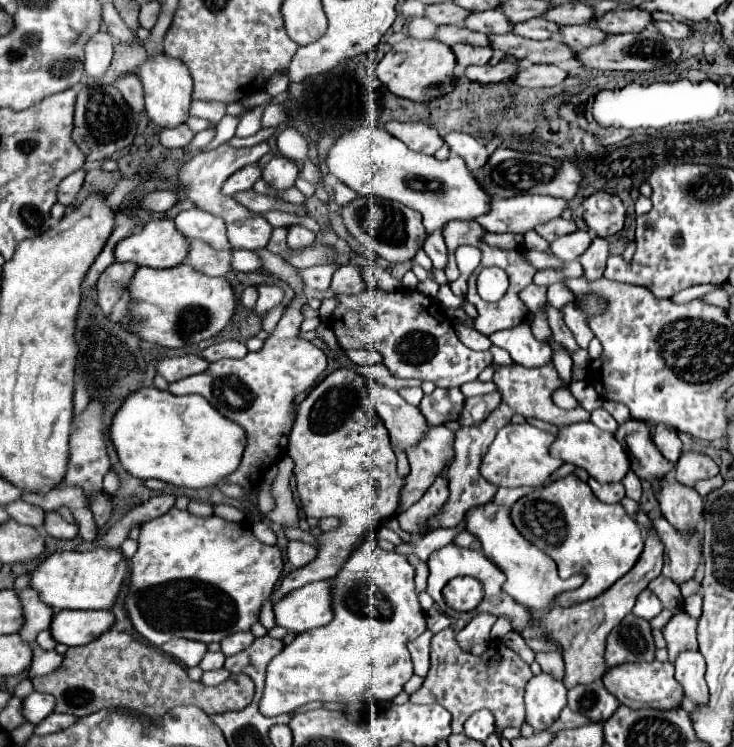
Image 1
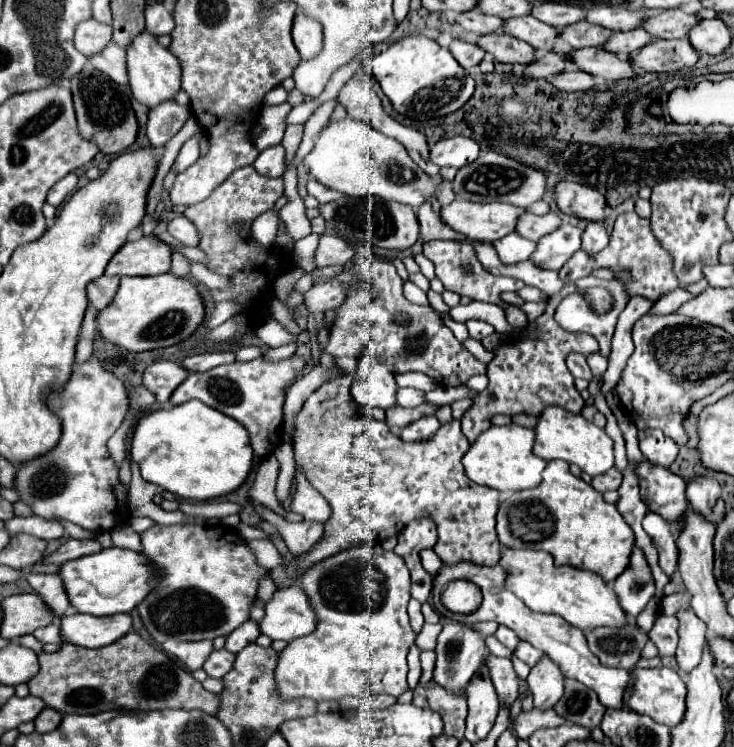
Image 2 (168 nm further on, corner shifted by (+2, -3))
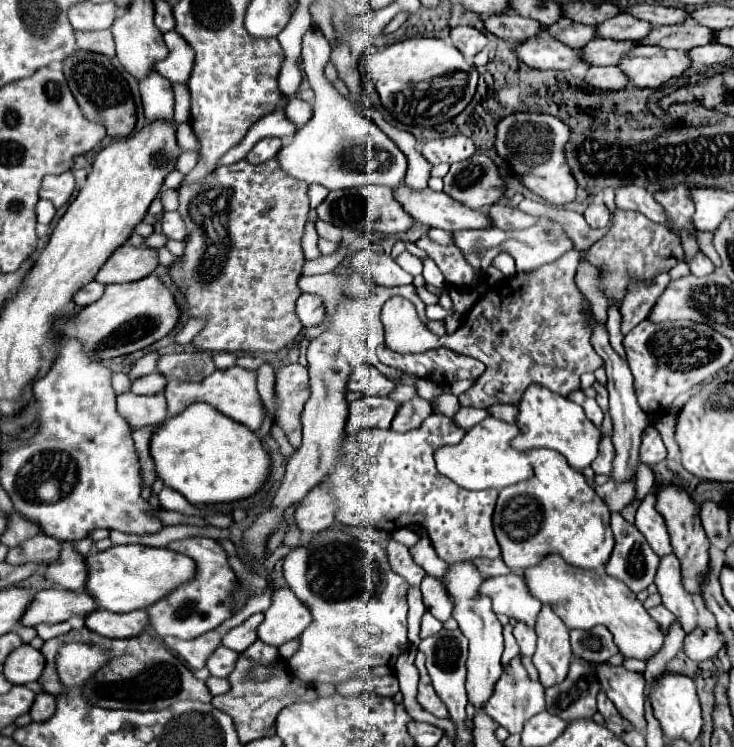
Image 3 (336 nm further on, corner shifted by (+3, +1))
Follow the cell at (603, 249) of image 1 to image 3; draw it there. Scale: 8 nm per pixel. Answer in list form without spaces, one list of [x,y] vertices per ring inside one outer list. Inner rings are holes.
[[[590,203],[588,209],[584,211],[584,219],[592,229],[600,229],[608,225],[608,209],[602,203]]]

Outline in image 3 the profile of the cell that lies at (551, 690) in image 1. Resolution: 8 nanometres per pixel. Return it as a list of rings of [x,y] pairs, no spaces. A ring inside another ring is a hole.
[[[546,605],[538,615],[536,635],[538,635],[538,647],[532,657],[532,663],[540,673],[542,687],[554,687],[562,683],[562,679],[568,673],[568,665],[572,661],[568,627]]]

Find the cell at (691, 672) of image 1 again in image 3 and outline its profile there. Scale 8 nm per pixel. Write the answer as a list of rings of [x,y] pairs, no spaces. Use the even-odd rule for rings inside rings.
[[[674,553],[660,559],[654,583],[662,595],[664,607],[674,613],[684,633],[688,635],[688,631],[694,631],[694,625],[698,625],[698,611],[694,607],[692,595],[682,587],[682,571]]]

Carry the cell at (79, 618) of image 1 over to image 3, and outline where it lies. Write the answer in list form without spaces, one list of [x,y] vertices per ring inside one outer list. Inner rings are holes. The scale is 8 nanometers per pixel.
[[[96,609],[92,611],[86,619],[86,627],[102,637],[134,637],[144,631],[148,623],[146,611],[132,611],[132,613],[112,613],[112,611],[102,611]]]

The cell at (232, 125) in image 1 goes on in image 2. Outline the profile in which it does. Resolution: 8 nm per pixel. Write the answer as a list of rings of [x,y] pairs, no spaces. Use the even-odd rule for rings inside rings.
[[[193,137],[187,139],[187,141],[183,143],[183,147],[181,147],[181,151],[179,151],[179,155],[177,155],[177,159],[175,159],[171,171],[175,171],[175,173],[183,173],[187,167],[191,167],[191,165],[197,161],[199,155],[199,138]]]

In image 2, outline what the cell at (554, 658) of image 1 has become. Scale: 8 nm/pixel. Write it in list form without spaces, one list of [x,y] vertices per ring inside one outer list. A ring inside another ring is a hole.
[[[519,641],[517,649],[515,649],[515,655],[517,655],[517,659],[521,659],[521,661],[525,661],[529,667],[533,667],[533,665],[541,659],[543,653],[541,653],[539,649],[531,647],[531,643],[527,643],[527,641]]]

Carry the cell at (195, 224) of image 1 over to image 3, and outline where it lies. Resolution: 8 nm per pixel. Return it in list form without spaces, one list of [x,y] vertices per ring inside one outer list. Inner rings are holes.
[[[178,211],[164,213],[164,217],[162,217],[162,231],[170,239],[176,239],[176,241],[184,241],[186,239],[186,225],[182,223],[182,217],[178,215]]]

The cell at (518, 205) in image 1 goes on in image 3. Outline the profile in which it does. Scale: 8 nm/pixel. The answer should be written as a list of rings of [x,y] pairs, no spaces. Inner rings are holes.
[[[404,183],[394,191],[396,199],[404,209],[428,227],[440,227],[446,231],[472,231],[472,229],[492,229],[488,211],[472,209],[464,203],[456,203],[446,193],[436,193],[432,189],[412,191]]]

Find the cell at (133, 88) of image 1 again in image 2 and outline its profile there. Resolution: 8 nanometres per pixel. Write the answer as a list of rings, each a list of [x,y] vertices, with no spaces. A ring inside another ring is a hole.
[[[111,41],[103,51],[89,57],[91,65],[105,75],[111,75],[119,85],[127,85],[127,71],[125,71],[125,49]]]

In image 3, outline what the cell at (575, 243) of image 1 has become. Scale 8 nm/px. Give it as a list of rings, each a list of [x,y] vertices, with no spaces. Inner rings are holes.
[[[536,223],[530,229],[522,229],[522,231],[500,231],[500,229],[492,229],[492,231],[456,231],[454,233],[454,245],[464,253],[464,257],[468,259],[468,263],[476,269],[478,277],[482,279],[486,269],[492,265],[492,259],[506,251],[514,257],[516,261],[516,271],[518,273],[530,273],[546,263],[552,263],[554,259],[562,257],[566,251],[570,251],[572,239],[566,235],[566,231],[562,229],[560,223]]]

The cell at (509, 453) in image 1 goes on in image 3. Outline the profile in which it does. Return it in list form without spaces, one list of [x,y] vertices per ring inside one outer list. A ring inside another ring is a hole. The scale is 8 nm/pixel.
[[[488,417],[482,423],[474,425],[466,431],[464,439],[458,445],[440,447],[436,451],[436,465],[438,471],[450,477],[454,483],[466,489],[504,489],[518,481],[526,481],[534,475],[530,461],[526,459],[524,451],[512,447],[512,439],[520,435],[518,425],[500,421],[496,417]]]

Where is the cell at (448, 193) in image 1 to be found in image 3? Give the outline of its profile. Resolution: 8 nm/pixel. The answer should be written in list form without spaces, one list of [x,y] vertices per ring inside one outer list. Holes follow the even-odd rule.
[[[310,27],[302,37],[302,67],[316,93],[314,115],[296,131],[294,139],[280,149],[278,161],[288,175],[306,183],[324,185],[330,191],[362,185],[386,185],[394,189],[406,177],[406,155],[376,127],[374,121],[358,113],[354,103],[338,95],[338,91],[326,81],[324,65],[330,61],[330,53],[332,47],[322,31],[318,27]]]

